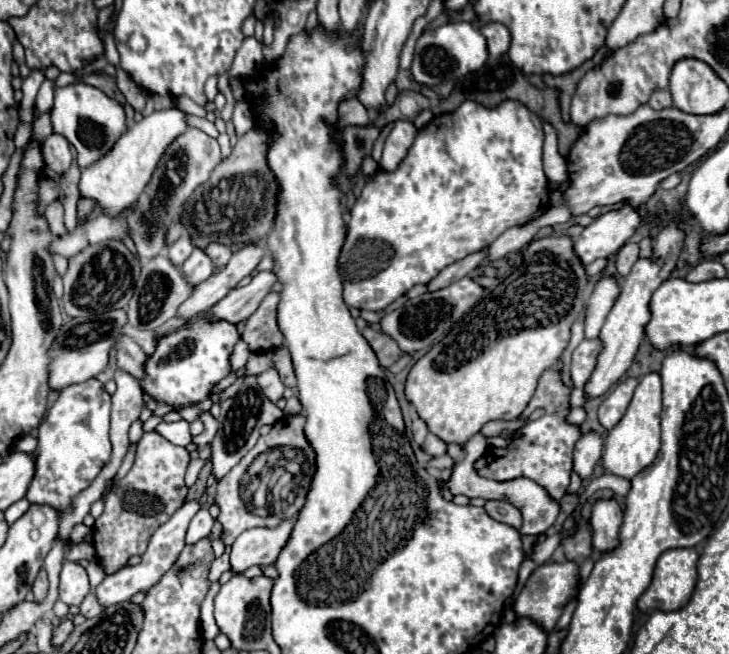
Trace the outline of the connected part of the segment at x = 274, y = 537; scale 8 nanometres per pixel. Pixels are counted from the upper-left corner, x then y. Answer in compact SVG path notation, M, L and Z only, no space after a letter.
M283 521L275 529L247 529L237 537L231 549L231 569L235 573L243 573L251 565L267 567L273 565L281 553L281 549L287 545L293 531L293 521Z

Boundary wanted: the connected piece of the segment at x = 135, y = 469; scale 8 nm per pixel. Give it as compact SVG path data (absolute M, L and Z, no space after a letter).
M157 431L143 433L141 441L137 443L133 467L113 485L111 493L107 495L105 509L93 525L93 545L107 575L123 569L129 557L143 555L155 529L169 521L169 517L185 503L189 491L185 485L185 469L189 461L191 457L185 447L169 443Z

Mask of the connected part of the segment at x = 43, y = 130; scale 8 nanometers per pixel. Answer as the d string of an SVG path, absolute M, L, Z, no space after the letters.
M41 115L41 117L35 119L31 141L39 141L39 143L43 143L51 133L53 133L53 129L51 129L51 121L49 121L49 117Z

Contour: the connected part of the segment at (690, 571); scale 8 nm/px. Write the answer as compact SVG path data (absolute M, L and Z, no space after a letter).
M669 549L655 565L653 581L639 597L637 607L641 611L651 609L681 609L697 581L695 561L699 559L695 549Z

